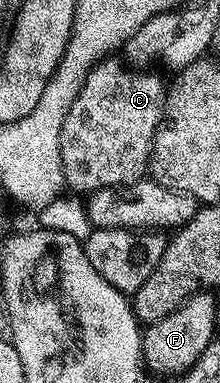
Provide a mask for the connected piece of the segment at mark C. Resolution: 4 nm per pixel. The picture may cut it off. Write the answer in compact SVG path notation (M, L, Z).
M103 58L89 72L86 84L82 84L82 92L78 92L78 100L70 104L66 124L62 124L62 168L69 191L91 192L111 186L128 186L132 182L141 181L149 173L152 142L166 114L166 82L158 75L147 74L144 70L127 70L117 58Z

